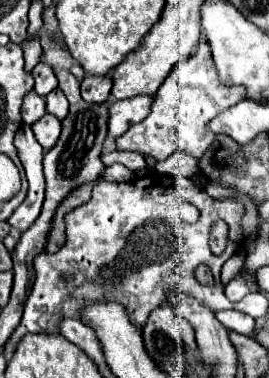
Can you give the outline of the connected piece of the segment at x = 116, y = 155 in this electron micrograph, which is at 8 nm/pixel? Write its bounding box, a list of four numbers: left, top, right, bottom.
[101,150,147,172]

